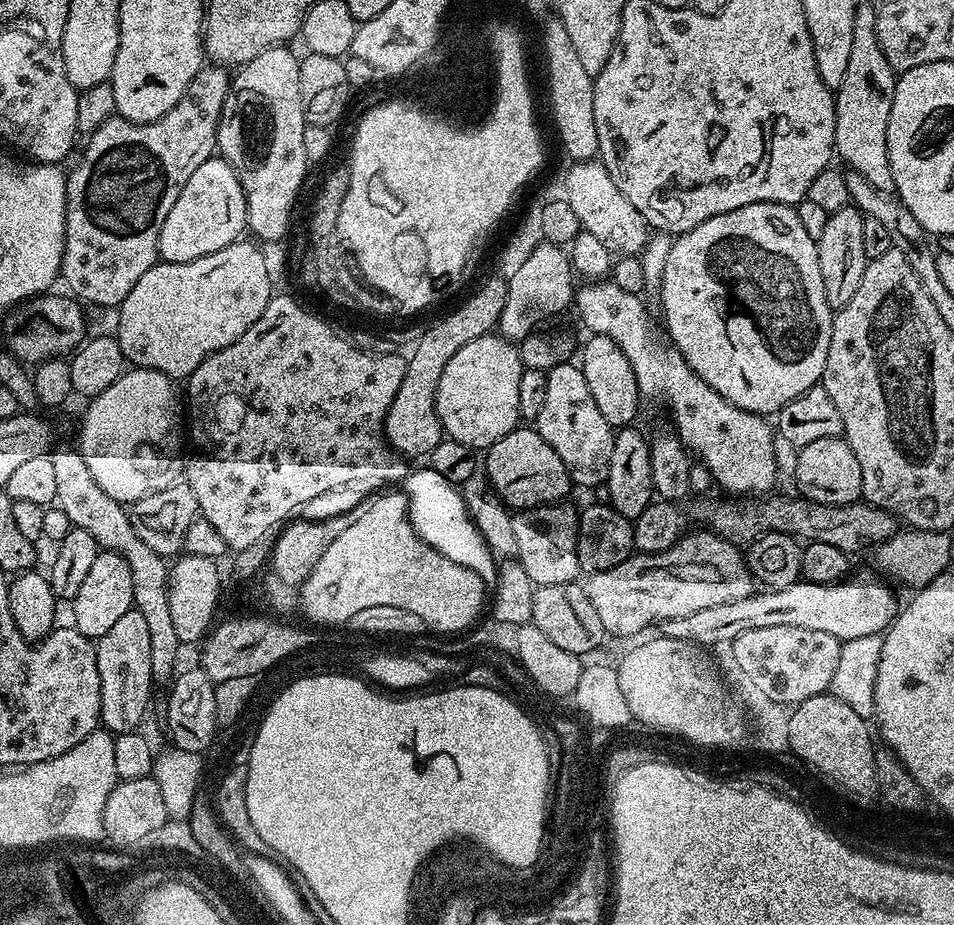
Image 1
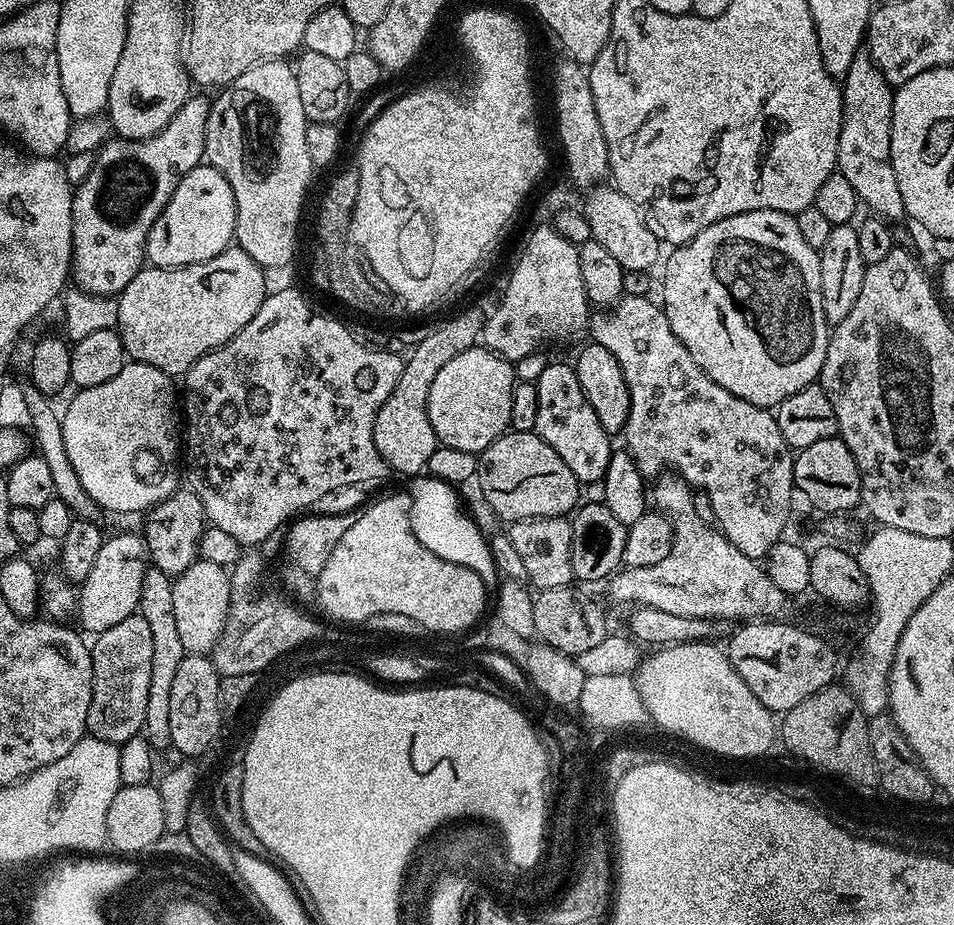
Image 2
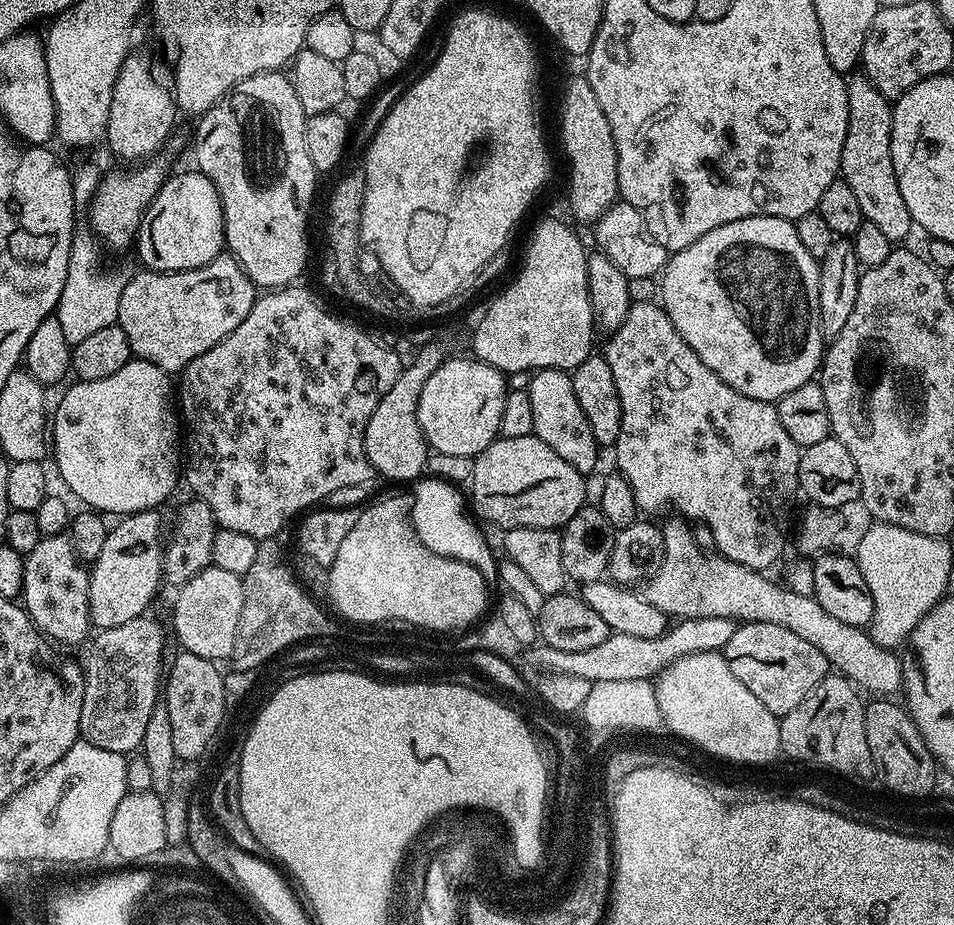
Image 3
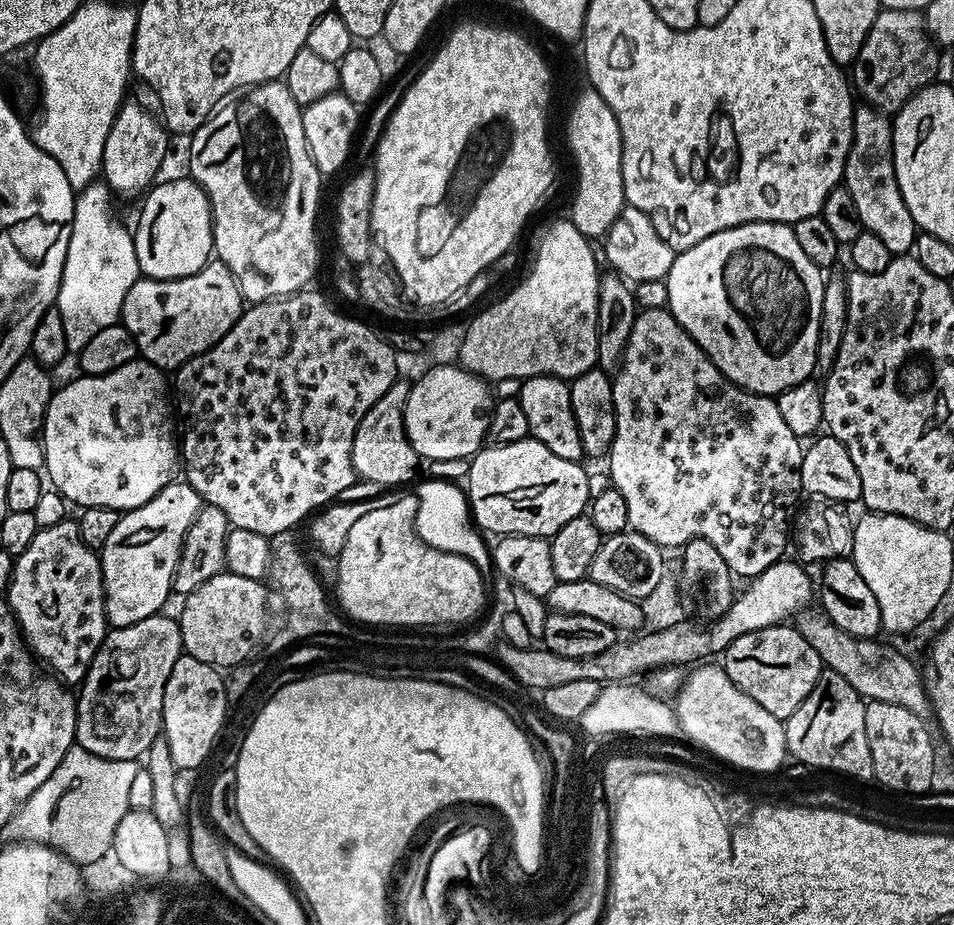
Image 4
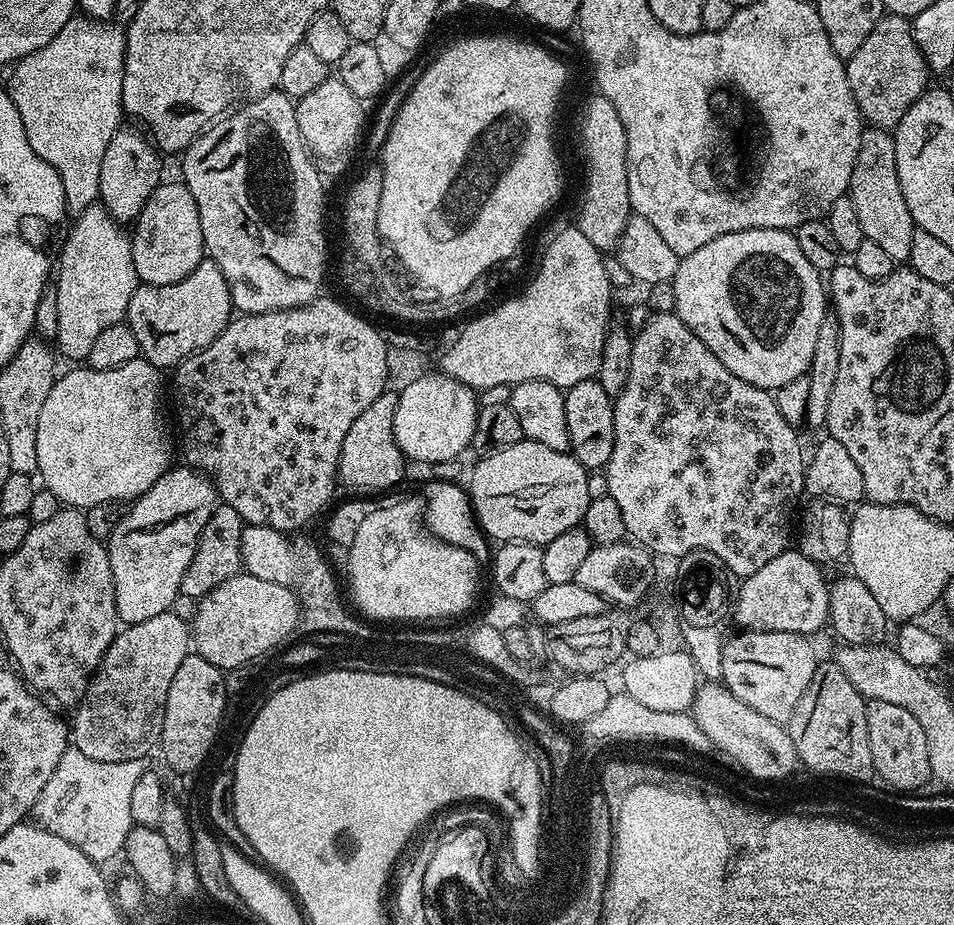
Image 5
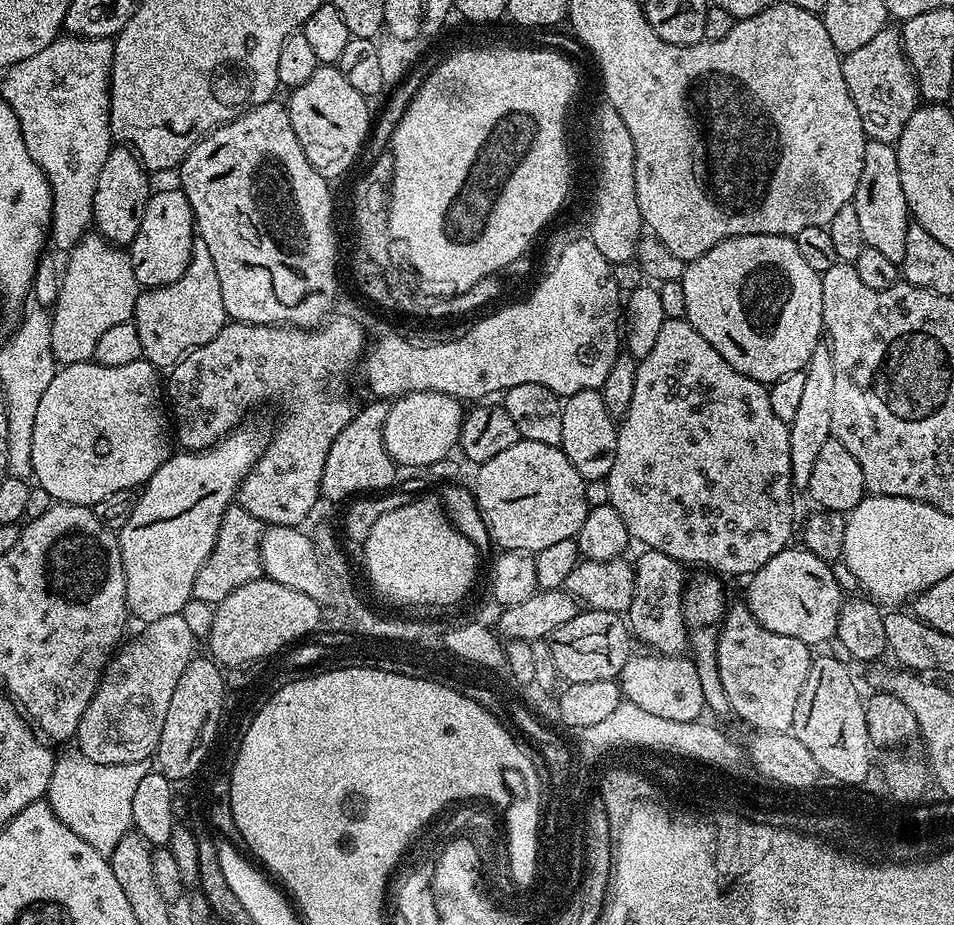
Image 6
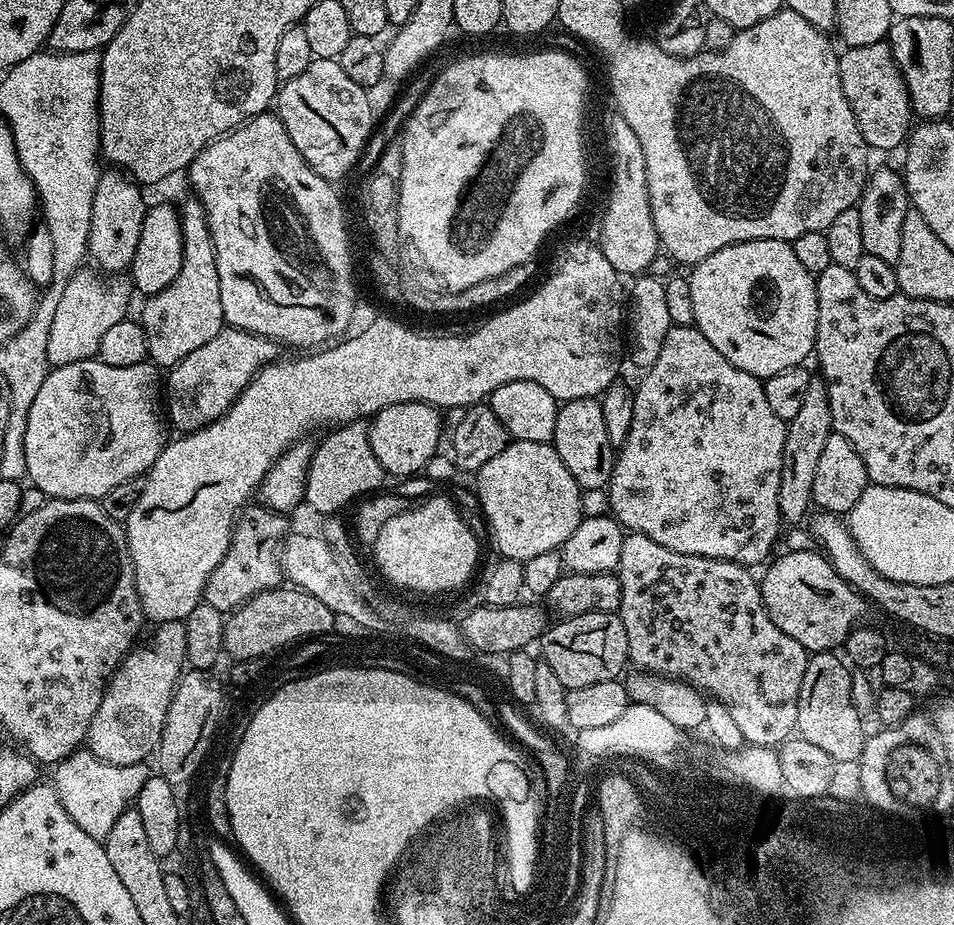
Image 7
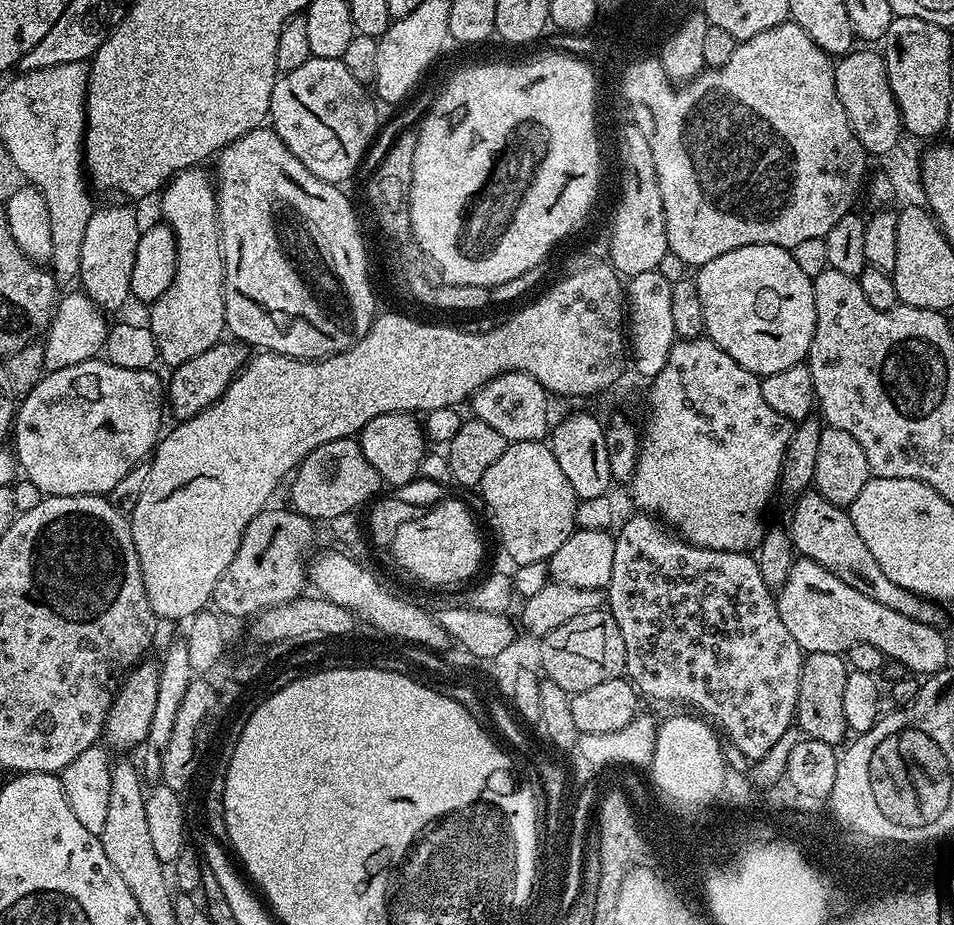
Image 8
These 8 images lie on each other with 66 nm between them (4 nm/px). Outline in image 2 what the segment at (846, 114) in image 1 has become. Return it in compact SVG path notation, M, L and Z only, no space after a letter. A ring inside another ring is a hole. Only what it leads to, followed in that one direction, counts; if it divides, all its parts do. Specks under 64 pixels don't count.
M862 50L850 62L850 70L842 78L844 109L842 110L842 134L838 138L838 158L836 167L854 186L854 194L861 205L869 209L871 215L885 222L905 219L902 190L898 190L898 178L894 178L894 166L890 154L890 134L892 133L893 85L886 82L882 70L867 51Z

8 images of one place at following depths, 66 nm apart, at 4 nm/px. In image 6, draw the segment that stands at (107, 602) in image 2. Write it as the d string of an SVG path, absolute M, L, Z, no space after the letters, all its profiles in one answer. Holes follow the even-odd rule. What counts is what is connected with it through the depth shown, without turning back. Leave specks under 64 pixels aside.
M245 422L210 449L202 452L177 451L162 466L158 466L156 473L143 485L136 504L118 528L122 570L126 574L126 602L129 613L135 619L137 616L141 622L149 622L182 612L192 598L198 570L202 570L206 558L210 558L210 550L214 550L222 514L226 514L235 501L236 491L264 453L269 439L267 431L264 433L258 425Z

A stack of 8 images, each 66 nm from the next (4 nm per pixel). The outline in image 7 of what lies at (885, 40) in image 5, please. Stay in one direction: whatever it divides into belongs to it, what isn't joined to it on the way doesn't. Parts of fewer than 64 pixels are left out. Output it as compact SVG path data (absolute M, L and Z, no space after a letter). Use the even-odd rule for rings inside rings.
M884 40L878 42L870 42L870 46L854 46L853 48L845 47L843 51L839 53L840 57L840 77L842 78L842 90L846 93L846 102L850 102L850 110L854 110L854 118L858 122L858 130L862 134L864 141L868 143L869 149L876 150L881 148L882 151L888 152L891 148L896 148L907 141L913 127L914 127L914 113L912 111L912 103L908 97L908 91L904 85L904 79L902 74L898 70L898 62L894 62L894 54L890 50L890 46Z

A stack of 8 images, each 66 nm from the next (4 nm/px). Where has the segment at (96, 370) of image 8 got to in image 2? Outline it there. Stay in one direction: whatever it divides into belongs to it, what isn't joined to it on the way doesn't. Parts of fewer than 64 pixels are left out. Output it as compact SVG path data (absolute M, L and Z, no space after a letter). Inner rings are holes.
M128 362L125 363L122 370L118 370L118 374L114 374L114 378L110 378L110 382L102 382L102 386L79 389L75 393L77 396L69 402L68 409L63 409L60 422L66 455L70 458L70 464L74 466L75 473L78 474L82 488L86 490L86 494L93 500L97 509L105 508L108 512L140 512L140 514L144 514L149 508L160 504L177 491L176 475L179 472L181 475L182 472L182 416L178 411L178 388L177 385L175 388L172 384L175 384L173 377L168 376L162 370L158 370L154 366Z

